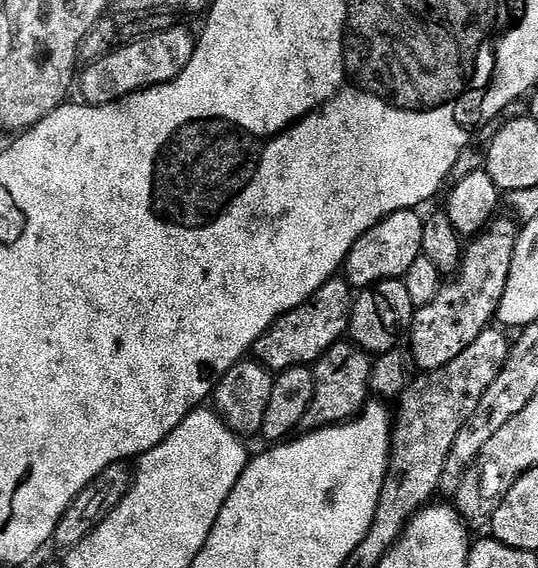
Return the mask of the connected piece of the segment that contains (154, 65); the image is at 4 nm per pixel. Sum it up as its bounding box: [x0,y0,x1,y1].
[78,25,197,107]

